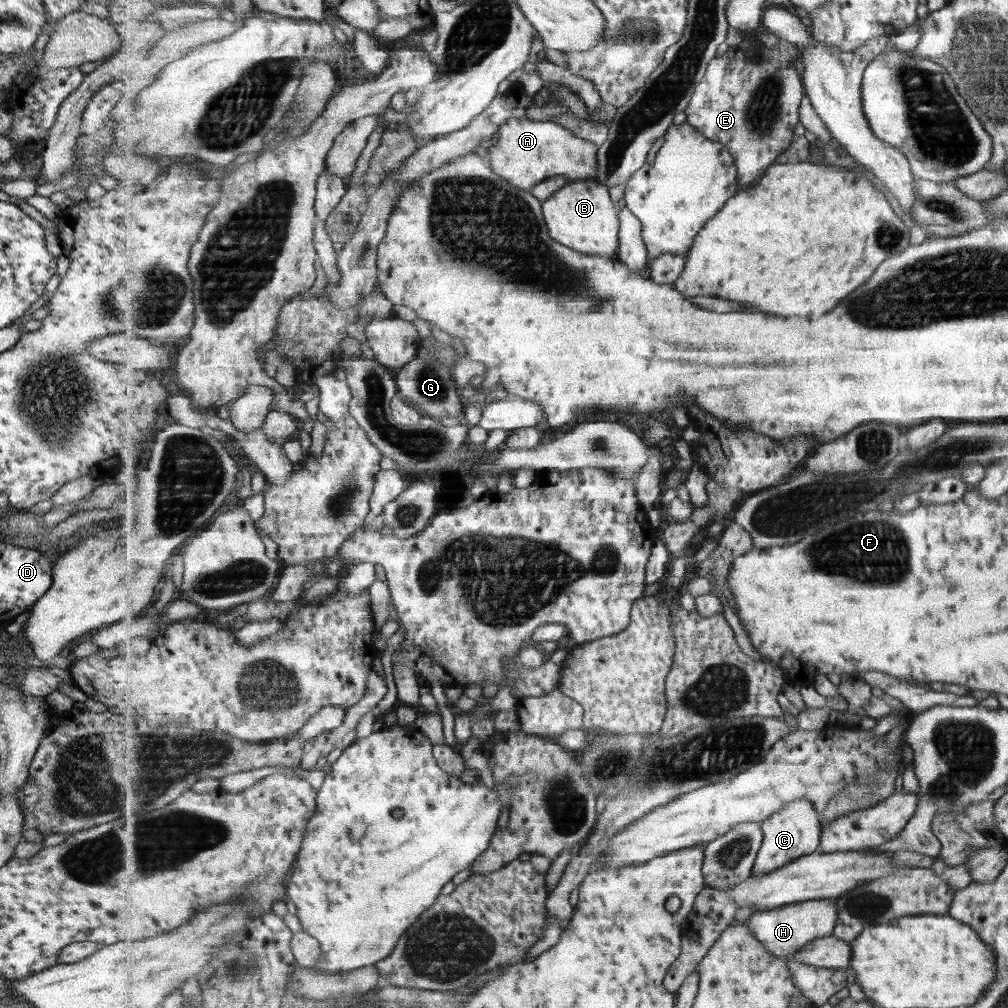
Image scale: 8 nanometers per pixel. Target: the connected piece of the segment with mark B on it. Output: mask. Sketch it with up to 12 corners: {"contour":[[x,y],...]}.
{"contour":[[569,182],[543,204],[551,238],[615,258],[608,186]]}

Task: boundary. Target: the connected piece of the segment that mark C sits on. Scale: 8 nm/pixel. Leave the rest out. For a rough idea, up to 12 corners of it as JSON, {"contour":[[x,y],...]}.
{"contour":[[793,800],[762,824],[752,876],[818,852],[821,815]]}

